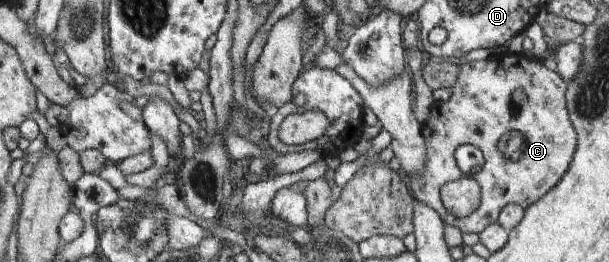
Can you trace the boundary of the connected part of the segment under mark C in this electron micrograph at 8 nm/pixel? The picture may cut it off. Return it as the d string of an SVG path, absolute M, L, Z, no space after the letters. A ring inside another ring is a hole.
M511 51L501 57L460 62L460 72L452 87L451 97L446 102L431 105L430 116L421 125L426 143L425 171L421 176L411 176L408 182L411 195L417 201L432 207L447 226L455 226L461 233L479 235L489 224L497 223L501 210L507 204L515 204L526 210L553 189L569 169L578 139L566 104L567 83L558 73L545 68L542 62L536 57L528 59L523 53L514 54ZM515 89L522 89L527 95L527 100L521 106L515 105L511 100ZM464 143L478 147L485 163L482 170L473 175L480 187L480 204L469 215L457 217L444 206L440 187L465 177L453 156L457 147Z

